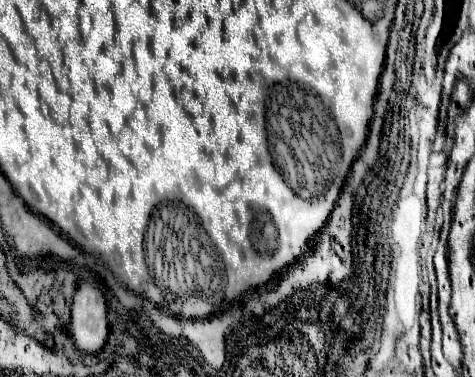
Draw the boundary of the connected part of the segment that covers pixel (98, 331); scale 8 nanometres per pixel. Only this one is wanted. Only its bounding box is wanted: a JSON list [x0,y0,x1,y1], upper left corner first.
[70,282,108,354]

